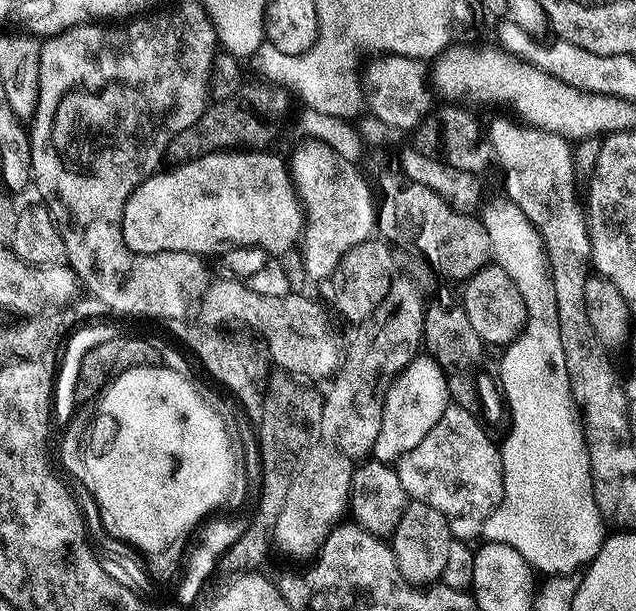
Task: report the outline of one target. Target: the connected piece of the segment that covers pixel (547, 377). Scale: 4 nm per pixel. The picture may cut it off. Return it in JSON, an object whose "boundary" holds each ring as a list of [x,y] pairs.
{"boundary":[[[502,211],[488,219],[490,246],[497,266],[506,270],[516,289],[520,289],[520,297],[524,297],[526,326],[517,339],[501,352],[502,360],[496,370],[496,379],[508,408],[510,432],[506,440],[500,443],[504,477],[502,500],[488,521],[484,521],[481,538],[492,543],[512,545],[512,549],[519,551],[535,572],[543,576],[569,575],[585,568],[596,557],[604,538],[604,520],[594,500],[590,454],[582,432],[582,416],[569,388],[548,251],[536,228],[520,213],[510,211]]]}

